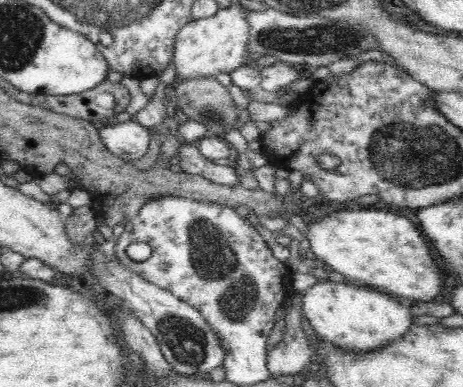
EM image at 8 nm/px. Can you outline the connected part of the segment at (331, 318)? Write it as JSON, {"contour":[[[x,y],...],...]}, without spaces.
{"contour":[[[321,277],[316,285],[306,289],[301,299],[301,311],[318,337],[339,349],[348,349],[355,353],[380,349],[400,339],[414,325],[410,309],[400,304],[393,295],[347,285],[344,282],[332,282]]]}

